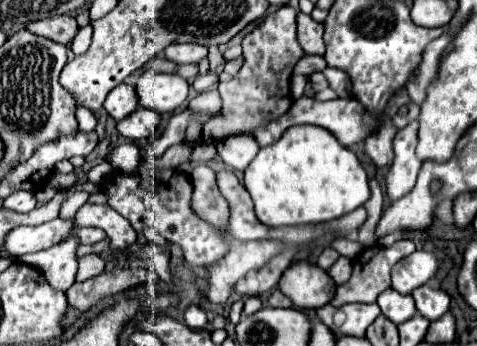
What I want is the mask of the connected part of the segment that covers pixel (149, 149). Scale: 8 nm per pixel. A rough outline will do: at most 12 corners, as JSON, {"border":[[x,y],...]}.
{"border":[[191,112],[173,114],[165,132],[146,147],[158,158],[169,146],[183,142]]}

